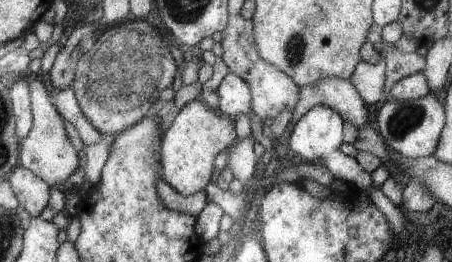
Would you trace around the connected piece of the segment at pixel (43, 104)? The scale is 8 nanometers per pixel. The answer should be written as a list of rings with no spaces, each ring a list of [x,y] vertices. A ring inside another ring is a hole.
[[[30,76],[28,79],[31,100],[32,122],[30,130],[20,140],[17,165],[30,170],[47,185],[60,184],[76,170],[78,157],[70,140],[66,137],[63,127],[63,118],[55,109],[53,98],[42,85],[38,76]]]

